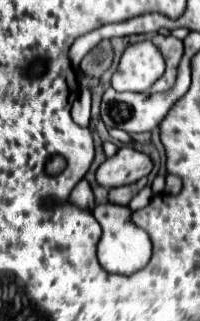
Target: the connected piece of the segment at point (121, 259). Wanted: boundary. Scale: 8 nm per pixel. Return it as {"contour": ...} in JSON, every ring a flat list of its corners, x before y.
{"contour":[[101,204,101,206,95,206,93,210,93,216,102,228,101,240,97,246,97,258,99,258,99,264,111,274,129,276,141,270,151,258,151,240,147,232,143,232,139,226,131,222,131,214,133,214,131,208,115,206,115,204]]}

